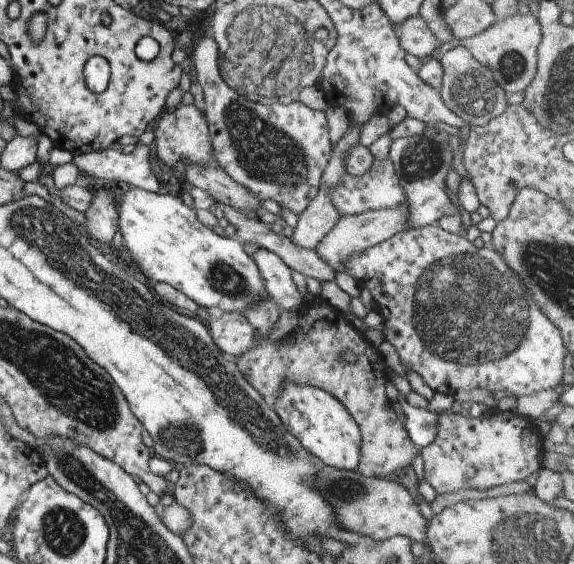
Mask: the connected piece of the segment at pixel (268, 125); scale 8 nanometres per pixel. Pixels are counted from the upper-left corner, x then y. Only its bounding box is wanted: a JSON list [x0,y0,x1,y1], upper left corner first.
[188,37,331,216]

